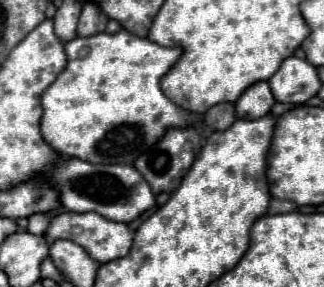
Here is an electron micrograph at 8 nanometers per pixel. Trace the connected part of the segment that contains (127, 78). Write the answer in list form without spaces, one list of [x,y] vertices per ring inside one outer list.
[[[127,30],[117,34],[95,34],[91,38],[73,38],[65,44],[67,66],[57,76],[57,80],[43,92],[43,118],[41,134],[43,140],[65,156],[75,156],[85,162],[117,162],[127,164],[149,150],[171,126],[199,124],[203,116],[189,114],[183,108],[175,106],[159,88],[159,80],[181,56],[181,48],[165,48],[147,38],[137,38]]]

